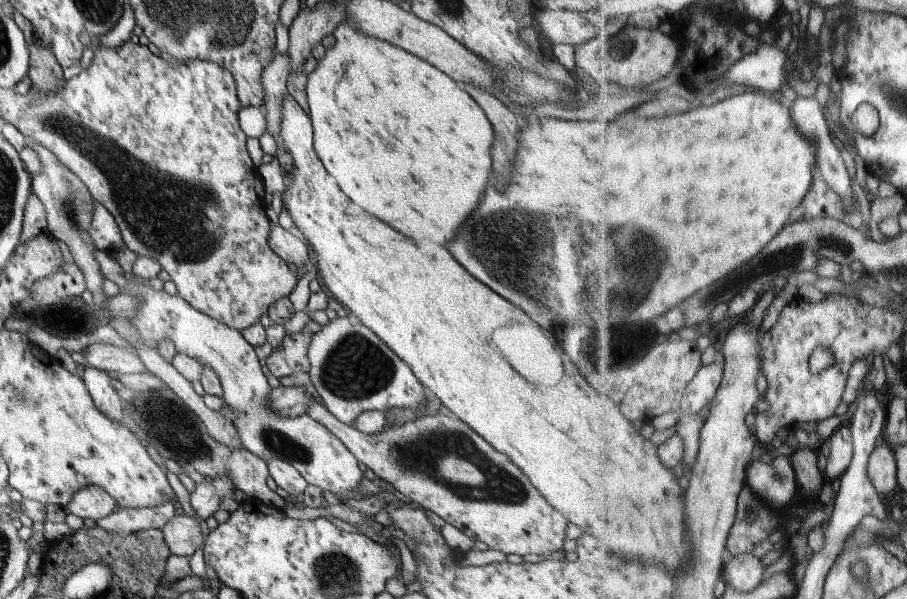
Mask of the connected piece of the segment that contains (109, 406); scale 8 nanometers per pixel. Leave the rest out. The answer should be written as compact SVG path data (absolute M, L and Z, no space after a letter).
M86 367L82 380L93 398L96 408L114 422L120 422L124 410L120 403L121 398L116 392L118 385L115 376L106 370Z

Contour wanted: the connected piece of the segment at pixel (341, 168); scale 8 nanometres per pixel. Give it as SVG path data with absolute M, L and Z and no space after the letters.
M365 35L364 38L370 38L366 42L370 44L372 52L366 52L362 56L366 56L366 64L358 64L358 60L362 60L362 56L346 54L344 48L340 46L331 46L326 48L325 54L316 60L315 69L308 74L306 84L306 96L308 100L309 117L313 128L313 145L316 156L320 158L320 162L324 164L324 168L330 176L336 179L337 185L342 192L360 204L364 210L368 210L370 214L374 214L376 218L380 218L382 222L386 222L388 226L392 226L394 230L398 230L400 234L404 234L406 238L414 238L424 240L430 238L434 242L446 244L452 242L452 238L456 238L456 234L460 232L460 226L470 218L472 210L476 210L480 196L488 184L490 172L493 174L493 154L492 146L494 146L494 129L486 113L480 108L480 105L465 91L463 85L456 83L444 72L440 72L430 62L412 54L407 50L402 50L400 46L390 46L388 42L380 42L380 39Z

